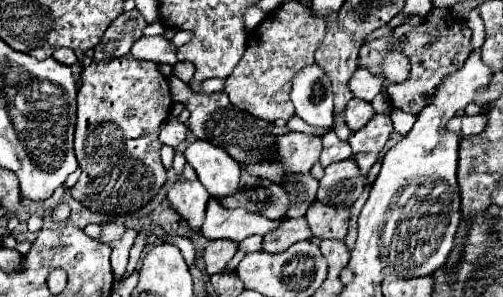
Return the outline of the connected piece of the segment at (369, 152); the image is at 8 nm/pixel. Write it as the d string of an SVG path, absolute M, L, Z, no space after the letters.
M374 115L372 121L362 131L354 131L352 137L348 139L354 153L354 161L358 163L364 179L368 177L370 167L376 163L380 151L384 149L384 143L388 141L390 133L392 133L390 115Z

